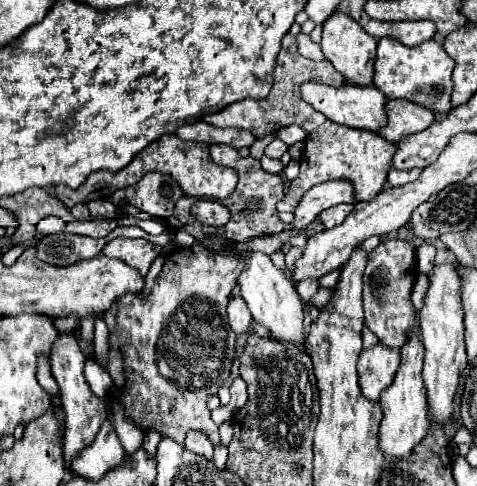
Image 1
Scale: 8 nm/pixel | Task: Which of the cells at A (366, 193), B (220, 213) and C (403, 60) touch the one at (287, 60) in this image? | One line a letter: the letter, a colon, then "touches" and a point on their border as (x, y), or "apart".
A: touches (317, 127)
B: apart
C: apart

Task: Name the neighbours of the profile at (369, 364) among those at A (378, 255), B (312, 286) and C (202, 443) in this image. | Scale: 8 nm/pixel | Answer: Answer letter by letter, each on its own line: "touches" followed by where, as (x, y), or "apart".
A: touches (389, 346)
B: apart
C: apart

